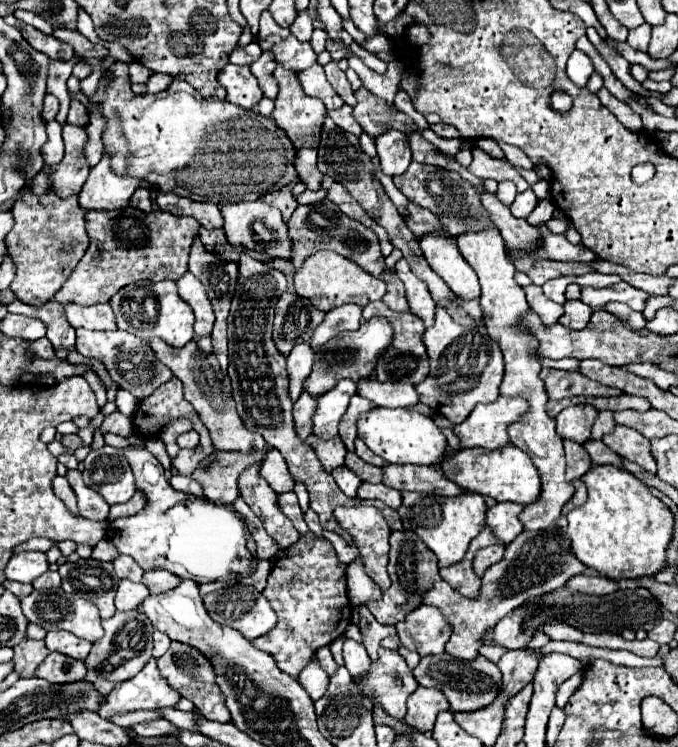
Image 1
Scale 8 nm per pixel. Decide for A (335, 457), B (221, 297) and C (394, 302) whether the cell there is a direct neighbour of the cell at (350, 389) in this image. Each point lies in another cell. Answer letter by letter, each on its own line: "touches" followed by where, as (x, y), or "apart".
A: touches (324, 437)
B: apart
C: apart

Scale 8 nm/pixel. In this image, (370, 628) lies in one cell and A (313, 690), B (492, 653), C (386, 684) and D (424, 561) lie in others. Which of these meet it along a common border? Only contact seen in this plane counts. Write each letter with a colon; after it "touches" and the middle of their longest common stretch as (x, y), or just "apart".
A: apart
B: apart
C: touches (377, 654)
D: touches (375, 617)

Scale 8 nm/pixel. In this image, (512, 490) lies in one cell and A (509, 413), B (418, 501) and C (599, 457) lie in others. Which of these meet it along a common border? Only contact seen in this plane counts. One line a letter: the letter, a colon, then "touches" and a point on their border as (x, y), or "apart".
A: touches (485, 447)
B: touches (475, 492)
C: apart

